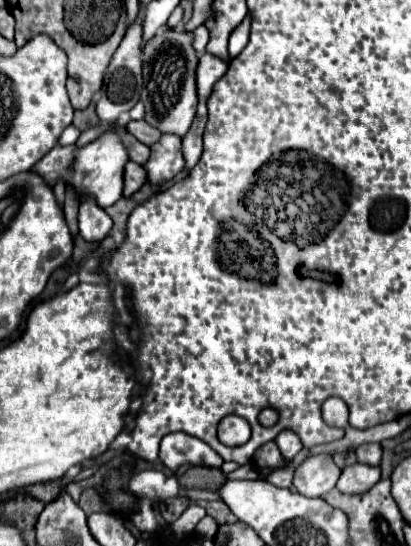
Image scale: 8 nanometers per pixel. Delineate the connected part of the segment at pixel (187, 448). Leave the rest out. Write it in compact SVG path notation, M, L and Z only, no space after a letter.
M170 433L160 443L160 461L172 471L184 463L204 465L204 467L222 467L222 457L214 453L204 441L190 437L186 433Z

